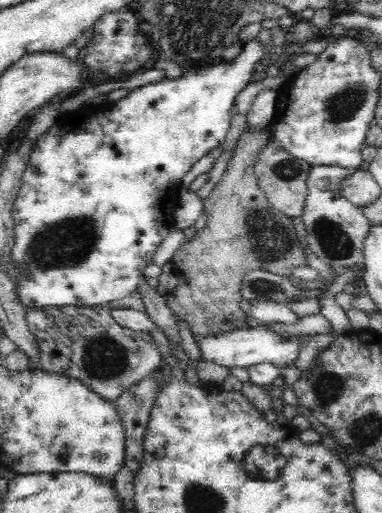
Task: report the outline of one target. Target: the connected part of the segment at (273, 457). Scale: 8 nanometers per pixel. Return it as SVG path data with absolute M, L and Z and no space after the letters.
M259 445L245 456L244 464L256 478L276 481L283 472L286 458L276 446Z

